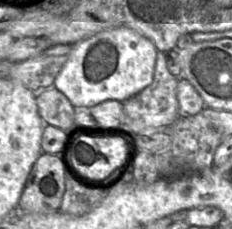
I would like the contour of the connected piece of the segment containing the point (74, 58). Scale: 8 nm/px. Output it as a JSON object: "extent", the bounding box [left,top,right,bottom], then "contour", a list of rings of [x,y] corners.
{"extent":[53,27,158,108],"contour":[[[117,27],[105,30],[71,46],[70,56],[53,86],[62,92],[75,108],[91,107],[107,100],[123,103],[149,86],[154,79],[158,51],[149,39],[130,28]]]}

